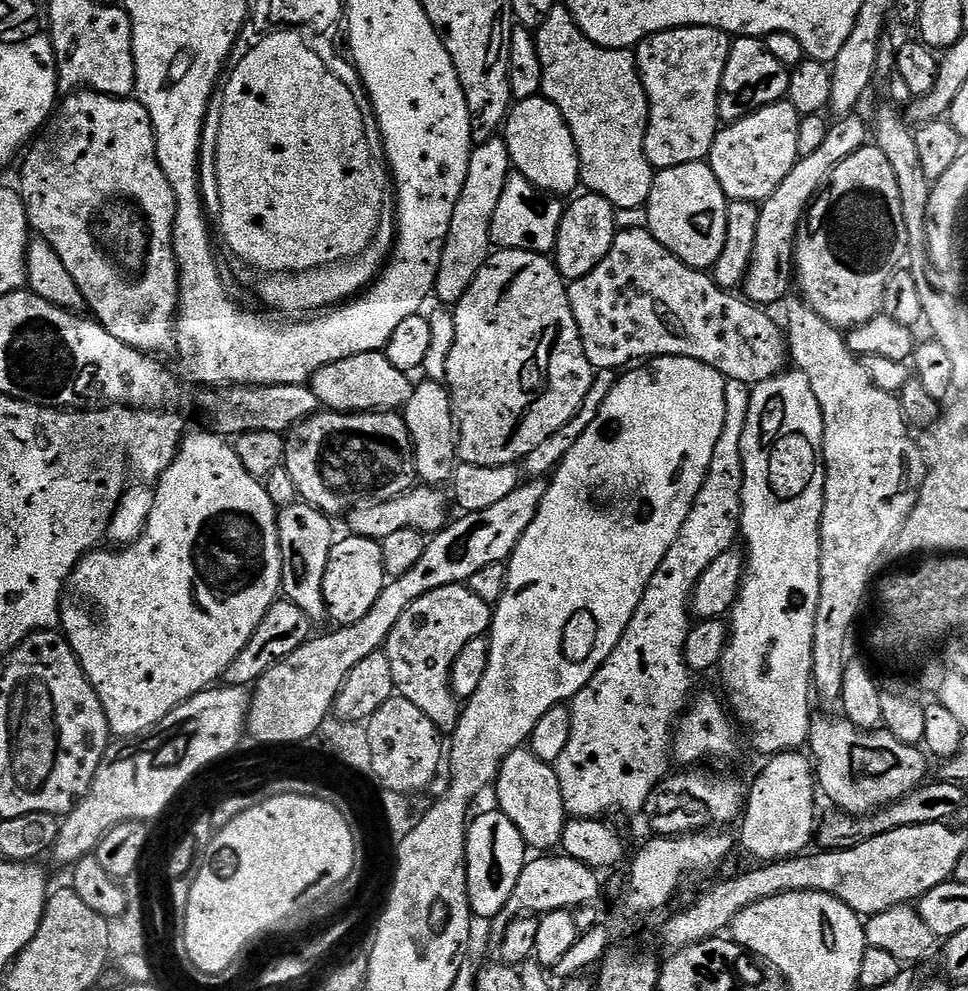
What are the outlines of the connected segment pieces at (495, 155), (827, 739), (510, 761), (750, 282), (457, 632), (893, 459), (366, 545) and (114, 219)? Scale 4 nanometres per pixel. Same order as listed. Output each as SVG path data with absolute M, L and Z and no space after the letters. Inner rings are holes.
M493 138L473 147L466 182L462 186L462 194L458 194L458 206L454 206L454 218L450 218L450 230L438 266L434 296L440 299L437 301L441 305L455 306L462 294L470 290L470 282L474 282L478 270L482 270L488 261L494 248L490 222L498 206L498 198L502 198L502 186L506 186L506 178L513 168L507 142L503 138Z
M820 714L813 715L812 725L808 731L811 759L814 761L814 775L819 791L847 815L869 815L877 808L892 804L908 795L913 789L921 787L927 779L927 753L917 745L898 741L888 729L879 728L874 732L863 732L849 720L841 719L840 726L828 724L824 728L824 720Z
M531 747L516 748L510 754L506 754L506 758L502 762L500 773L496 776L495 792L496 800L500 803L497 804L499 811L504 812L506 818L510 818L510 822L514 822L514 826L518 826L518 834L522 834L524 843L529 849L556 850L561 847L566 813L562 802L562 786L558 786L558 774L553 765L542 762L542 758L538 758L538 754L534 754Z
M859 114L841 115L833 119L828 125L828 133L822 141L822 146L814 150L814 154L806 154L797 160L794 170L782 178L782 186L770 194L759 205L758 238L754 242L754 254L748 267L748 274L744 277L742 292L751 303L757 306L776 304L788 292L788 287L794 284L794 261L796 258L796 235L800 233L800 226L804 222L808 205L812 203L821 188L827 184L830 174L850 154L865 147L870 140L870 124Z
M451 584L422 594L422 598L394 622L394 630L390 630L386 651L396 692L414 702L414 706L441 730L455 728L462 711L461 701L452 692L450 682L454 658L458 658L466 642L491 629L493 611L493 605L482 602L482 598L464 584Z
M807 306L794 309L792 316L796 325L792 328L792 336L790 332L790 356L796 359L801 372L799 375L812 391L812 400L822 421L824 509L820 519L820 597L812 647L812 682L819 699L821 696L824 700L836 702L842 694L848 635L864 604L864 595L872 580L872 567L880 559L885 559L916 504L917 492L924 480L924 455L920 452L919 443L908 437L910 425L904 418L904 408L899 399L872 384L863 363L849 350L845 337Z
M348 534L345 540L337 539L326 562L324 601L328 607L327 619L337 620L335 623L343 626L366 618L370 606L378 602L378 594L382 594L385 583L380 541L355 534Z
M76 90L59 101L54 115L27 152L20 168L18 191L24 198L31 231L62 258L66 270L70 270L70 278L74 278L78 290L82 290L85 305L96 311L96 323L114 334L118 342L126 342L126 346L137 348L139 352L160 354L163 348L171 346L172 331L175 333L178 328L180 267L172 245L176 195L156 157L156 135L150 114L135 98ZM92 184L120 184L120 188L110 189L95 202L92 216L96 225L91 232L88 207L92 204Z

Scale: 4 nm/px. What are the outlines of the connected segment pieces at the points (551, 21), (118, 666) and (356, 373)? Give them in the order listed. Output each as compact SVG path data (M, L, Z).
M563 6L552 8L546 22L542 22L542 26L535 29L534 35L538 58L542 62L542 86L540 90L543 97L561 111L562 118L565 119L565 124L569 127L570 134L573 135L574 146L577 147L577 153L580 155L580 184L594 195L606 198L606 202L610 202L615 209L645 207L650 198L654 169L652 163L644 156L644 143L648 129L648 95L644 89L644 83L640 81L640 72L636 68L635 51L627 48L599 48L593 40L584 36L584 32L576 24L575 18Z
M189 431L180 441L172 465L155 481L156 492L154 491L152 509L148 515L148 525L144 528L144 534L134 543L119 550L112 550L116 552L100 552L101 550L89 552L80 559L72 572L71 580L66 585L60 606L60 624L65 632L63 635L72 648L72 653L80 659L86 678L91 682L92 688L102 702L113 737L143 737L159 726L162 720L180 704L186 703L190 697L197 696L199 692L213 687L223 677L230 662L234 662L234 658L242 654L246 642L250 642L254 630L258 630L262 618L272 609L272 605L276 603L282 592L280 587L282 554L276 525L277 506L270 498L267 487L257 477L251 476L246 466L242 466L235 447L215 431L207 431L192 433Z
M371 352L358 354L354 358L342 358L342 362L330 362L322 366L322 370L312 376L310 387L321 406L330 412L391 412L403 409L410 398L414 384L408 380L411 380L409 373L398 370L398 366L391 364L383 352Z

